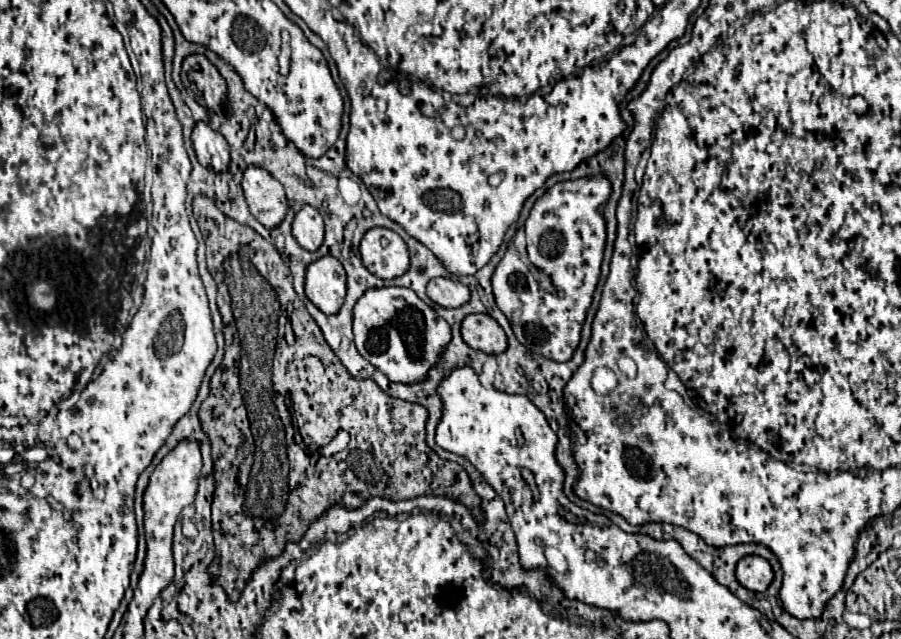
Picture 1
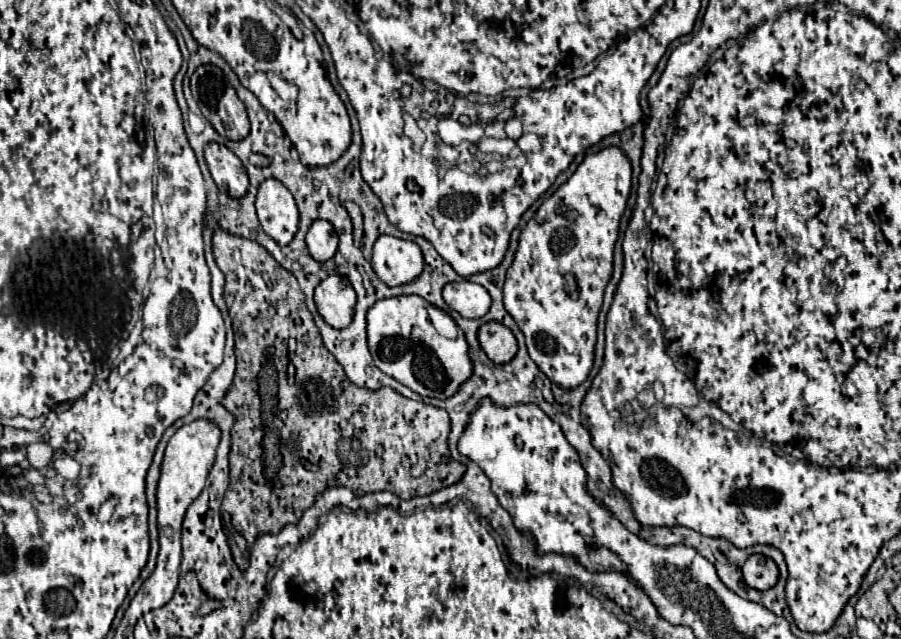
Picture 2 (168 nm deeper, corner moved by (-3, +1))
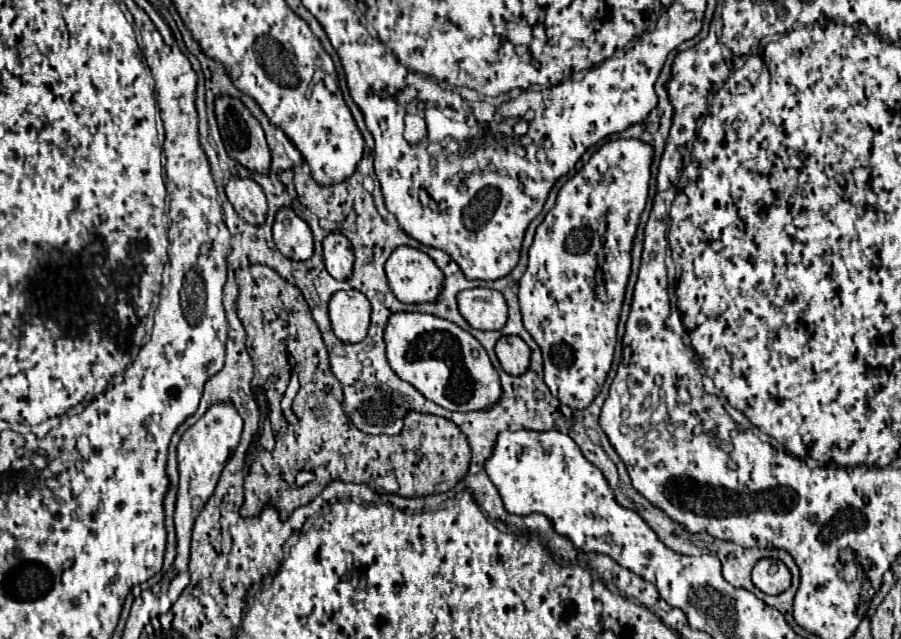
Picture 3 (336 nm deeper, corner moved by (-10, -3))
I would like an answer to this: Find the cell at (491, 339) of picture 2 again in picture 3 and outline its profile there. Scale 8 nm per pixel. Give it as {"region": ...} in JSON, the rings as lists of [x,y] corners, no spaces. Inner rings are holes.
{"region":[[[502,337],[496,343],[496,355],[502,369],[514,377],[530,367],[530,347],[520,337]]]}

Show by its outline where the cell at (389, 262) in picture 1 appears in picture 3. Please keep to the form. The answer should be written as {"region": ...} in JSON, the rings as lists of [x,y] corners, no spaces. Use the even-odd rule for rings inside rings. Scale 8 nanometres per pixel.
{"region":[[[398,247],[386,261],[390,289],[402,303],[436,303],[444,273],[422,251]]]}

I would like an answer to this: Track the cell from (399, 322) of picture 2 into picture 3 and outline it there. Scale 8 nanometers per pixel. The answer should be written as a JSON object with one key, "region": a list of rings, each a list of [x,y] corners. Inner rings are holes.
{"region":[[[394,313],[388,321],[384,341],[386,341],[386,355],[394,373],[400,379],[414,385],[426,399],[434,401],[436,405],[448,411],[468,413],[468,411],[490,409],[492,405],[496,405],[496,401],[500,401],[502,389],[500,389],[498,371],[492,367],[484,347],[458,325],[426,313]]]}

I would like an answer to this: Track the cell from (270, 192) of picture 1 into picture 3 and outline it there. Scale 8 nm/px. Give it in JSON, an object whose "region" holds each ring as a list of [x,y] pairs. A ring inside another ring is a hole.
{"region":[[[280,209],[274,221],[274,243],[278,251],[292,261],[308,261],[314,253],[310,227],[296,217],[292,209]]]}

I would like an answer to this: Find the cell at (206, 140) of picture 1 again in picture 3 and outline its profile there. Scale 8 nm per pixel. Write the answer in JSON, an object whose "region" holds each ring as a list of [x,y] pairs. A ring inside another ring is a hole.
{"region":[[[232,177],[230,183],[226,185],[226,195],[228,195],[232,207],[236,209],[236,213],[246,223],[256,225],[256,227],[264,225],[268,205],[266,205],[264,191],[260,189],[260,185],[256,185],[256,181]]]}

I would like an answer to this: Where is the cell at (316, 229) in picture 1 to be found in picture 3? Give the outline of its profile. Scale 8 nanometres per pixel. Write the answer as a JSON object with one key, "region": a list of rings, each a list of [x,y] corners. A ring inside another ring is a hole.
{"region":[[[330,233],[324,239],[324,263],[328,273],[338,281],[344,281],[352,275],[354,251],[350,241],[344,235]]]}

